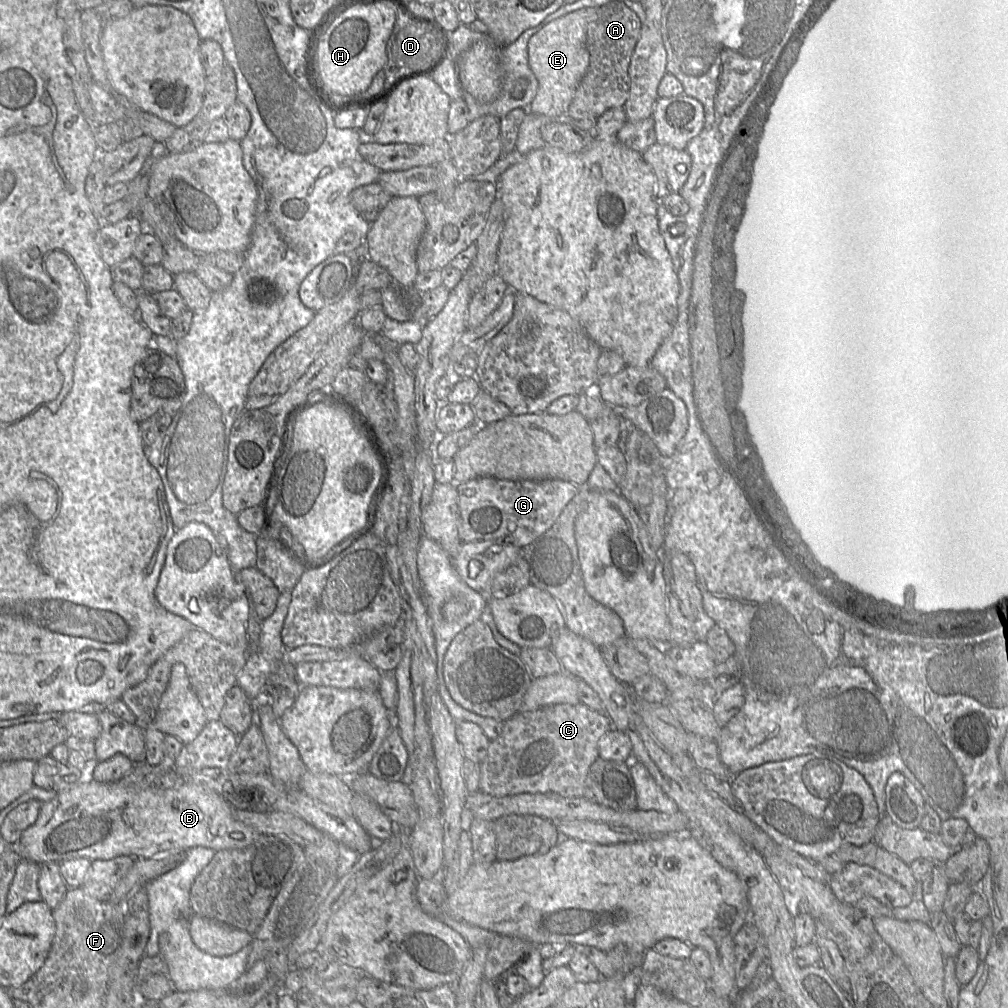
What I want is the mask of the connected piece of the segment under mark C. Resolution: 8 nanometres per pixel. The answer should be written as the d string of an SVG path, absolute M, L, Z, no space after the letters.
M584 703L555 704L532 711L518 711L503 722L500 735L491 740L486 757L479 763L479 789L493 796L525 792L554 792L564 797L580 797L591 764L598 758L598 742L612 728L604 712L595 711Z

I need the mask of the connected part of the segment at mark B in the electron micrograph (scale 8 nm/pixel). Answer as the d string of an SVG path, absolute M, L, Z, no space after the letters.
M88 779L43 803L36 822L22 832L16 846L22 859L38 864L118 856L150 859L198 846L216 852L243 849L259 834L234 818L231 805L204 785L181 782L167 790L135 789Z

